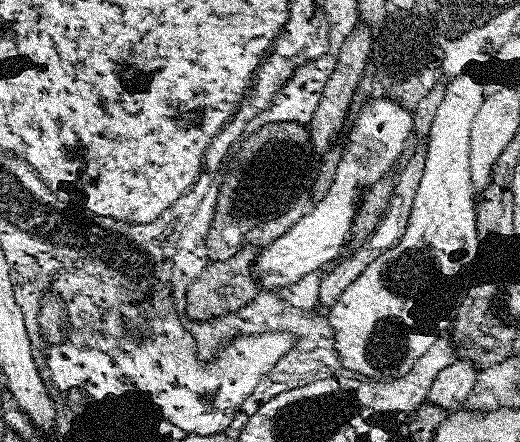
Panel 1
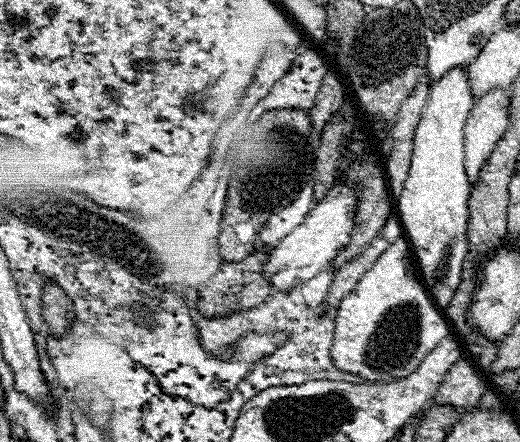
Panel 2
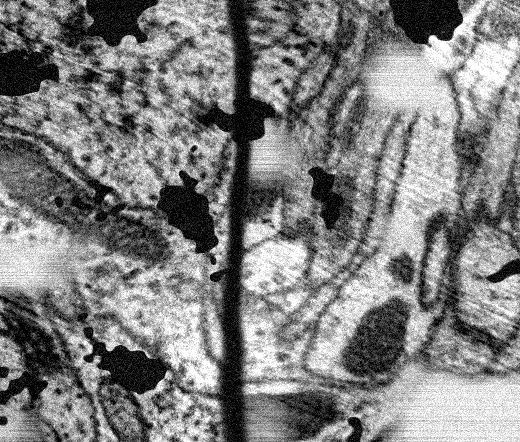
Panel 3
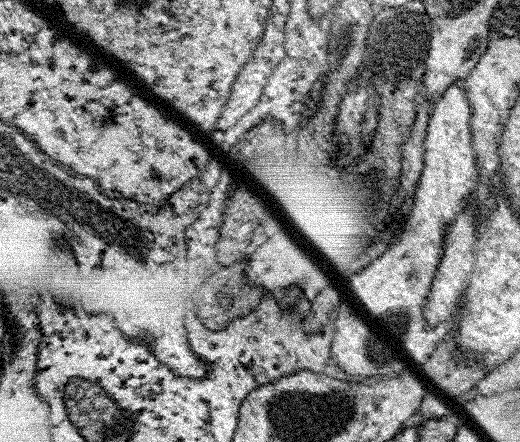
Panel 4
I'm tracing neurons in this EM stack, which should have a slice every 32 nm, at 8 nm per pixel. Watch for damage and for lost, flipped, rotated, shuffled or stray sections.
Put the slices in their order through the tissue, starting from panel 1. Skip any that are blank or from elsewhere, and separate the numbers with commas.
1, 2, 3, 4

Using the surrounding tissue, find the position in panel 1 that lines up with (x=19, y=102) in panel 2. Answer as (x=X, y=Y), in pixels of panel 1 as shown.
(x=17, y=114)

